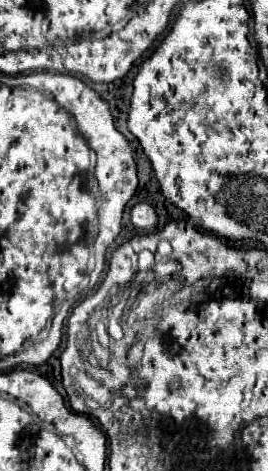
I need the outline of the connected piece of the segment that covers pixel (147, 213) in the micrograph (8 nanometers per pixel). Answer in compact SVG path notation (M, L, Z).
M137 203L137 205L133 205L129 215L131 215L131 223L133 223L137 229L151 231L151 229L155 229L155 225L157 225L155 209L153 209L149 203Z

